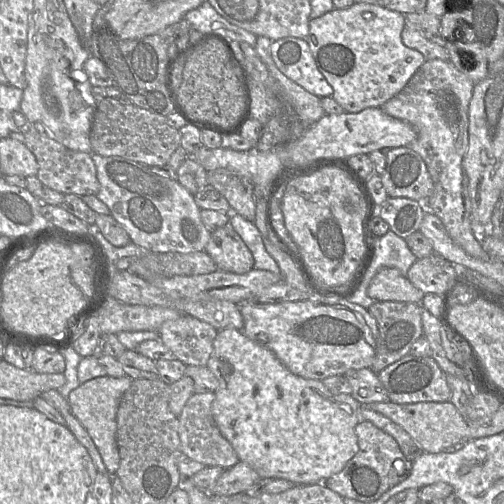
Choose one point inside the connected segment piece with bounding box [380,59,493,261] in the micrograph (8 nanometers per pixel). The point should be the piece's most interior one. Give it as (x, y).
(435, 101)

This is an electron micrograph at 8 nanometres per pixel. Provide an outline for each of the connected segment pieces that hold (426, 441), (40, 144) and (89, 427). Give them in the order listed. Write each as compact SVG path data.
M391 401L362 404L386 416L403 428L425 453L440 453L454 446L462 439L470 439L470 426L457 408L450 402L418 402L397 404Z
M29 123L29 130L24 133L24 136L24 144L34 154L39 166L37 177L45 187L65 195L85 196L98 194L100 184L97 178L96 166L90 153L67 148L51 138L41 123Z
M105 375L96 377L80 384L67 397L70 412L89 433L111 476L116 476L120 464L116 423L118 405L123 394L131 386L132 381L133 379L129 376L116 378Z

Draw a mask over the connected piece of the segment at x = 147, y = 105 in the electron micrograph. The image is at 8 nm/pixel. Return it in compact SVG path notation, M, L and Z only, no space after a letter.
M107 3L102 6L94 18L90 54L103 63L112 86L128 97L132 104L166 117L177 110L169 85L173 60L168 57L168 49L181 34L190 34L193 27L183 18L156 34L135 40L121 39L106 21L106 13L110 5L111 3Z

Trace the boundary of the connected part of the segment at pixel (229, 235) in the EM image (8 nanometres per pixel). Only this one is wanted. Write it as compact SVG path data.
M229 223L211 232L204 251L215 262L217 270L245 274L254 268L252 253Z

